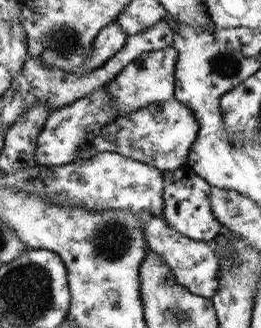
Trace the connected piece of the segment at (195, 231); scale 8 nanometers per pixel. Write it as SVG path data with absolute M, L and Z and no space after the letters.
M187 165L175 171L164 172L163 215L166 223L177 233L194 241L208 242L225 228L216 220L211 209L212 187Z

